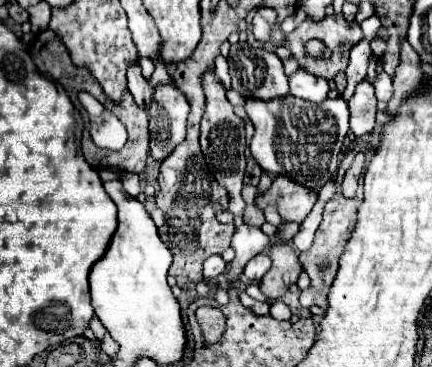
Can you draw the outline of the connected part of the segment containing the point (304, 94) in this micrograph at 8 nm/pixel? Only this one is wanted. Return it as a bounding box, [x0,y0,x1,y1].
[289,70,329,104]

